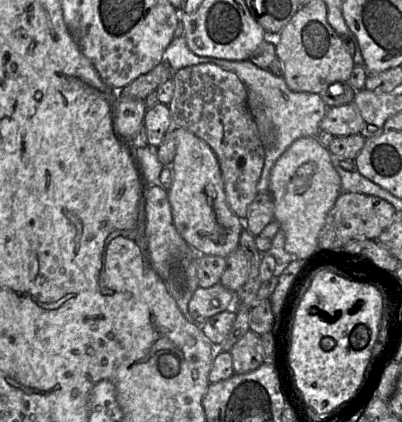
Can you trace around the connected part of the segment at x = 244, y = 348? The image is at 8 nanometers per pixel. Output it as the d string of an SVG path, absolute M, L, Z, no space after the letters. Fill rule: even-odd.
M249 330L230 350L234 374L252 372L263 364L261 337Z

